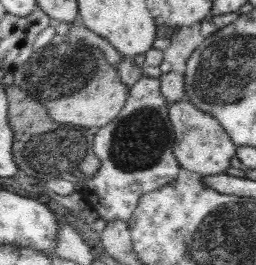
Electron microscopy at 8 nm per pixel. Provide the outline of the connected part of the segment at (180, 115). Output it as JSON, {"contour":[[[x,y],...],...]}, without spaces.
{"contour":[[[186,98],[169,104],[169,119],[175,136],[173,153],[181,168],[203,174],[204,177],[226,173],[237,146],[218,120],[196,108]]]}

